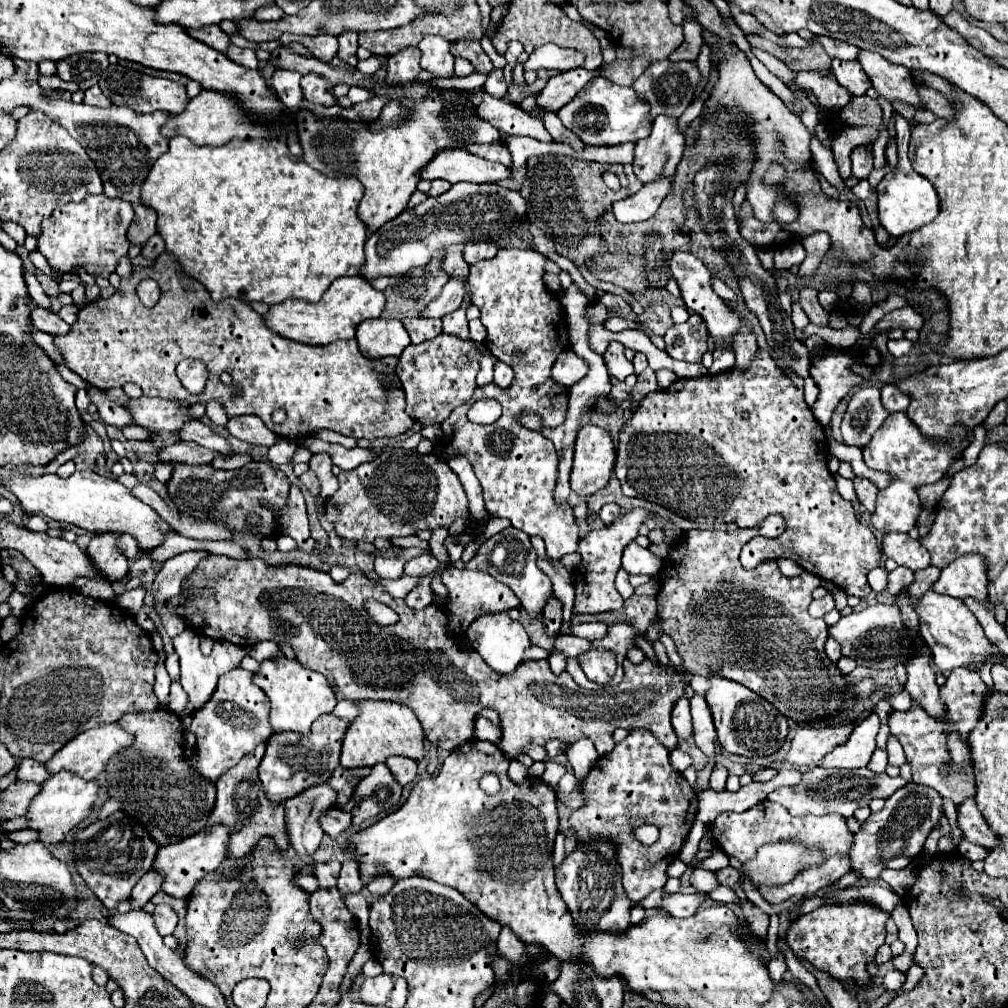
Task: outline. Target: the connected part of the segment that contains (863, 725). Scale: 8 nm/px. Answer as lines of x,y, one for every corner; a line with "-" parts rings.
872,711
868,717
864,717
848,743
840,745
840,749
834,749
828,757
820,761
822,767
844,767
844,769
858,769
866,767
874,749
876,749
876,735
880,729
880,719

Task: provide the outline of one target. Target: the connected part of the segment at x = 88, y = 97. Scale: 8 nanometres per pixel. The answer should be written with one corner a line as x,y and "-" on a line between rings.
98,85
90,87
88,91
84,91
84,103
94,105
94,107
110,107
112,105
112,101
108,97
104,97
104,93
100,91

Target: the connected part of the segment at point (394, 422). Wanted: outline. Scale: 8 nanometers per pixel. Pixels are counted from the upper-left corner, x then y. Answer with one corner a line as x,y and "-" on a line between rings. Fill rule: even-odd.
168,253
160,255
154,267
136,267
130,279
122,279
122,293
114,293
110,299
96,299
80,309
78,321
72,325
72,333
68,333
68,337
54,337
54,343
60,347
66,359
66,367
80,375
92,387
106,391
112,387
122,387
124,383
136,383
138,387
142,387
146,397
178,399
188,401
190,405
198,401
206,403
210,399
222,399
228,417
248,413
258,415
270,431
290,441
298,441
298,437
302,441
302,437
310,437
314,431
320,429
330,429
348,437
366,437
374,441
382,437
402,435
414,425
412,417
404,411
404,389
394,373
398,363
396,357
362,357
354,339
334,341
326,347
310,347
284,339
266,329
262,317
248,303
232,297
218,303
212,301
206,287
196,279
186,277
180,271
176,259
-
146,277
152,277
162,291
160,301
152,309
146,309
136,297
136,287
-
186,357
198,357
208,367
210,375
200,395
190,395
176,375
176,365
-
224,371
232,375
232,385
222,385
218,381
218,375
-
276,409
286,411
286,421
280,425
272,421
272,413

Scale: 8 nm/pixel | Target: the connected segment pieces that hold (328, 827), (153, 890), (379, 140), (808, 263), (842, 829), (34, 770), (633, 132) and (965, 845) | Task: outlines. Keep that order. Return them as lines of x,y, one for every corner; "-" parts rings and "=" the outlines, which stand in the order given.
332,807
332,809
326,809
326,811
320,815
318,821
320,821
320,827
324,829
324,833
328,833
332,839
336,839
338,835
342,835
342,833
348,829
352,817
350,817
350,813
=
152,869
152,871
148,871
148,873
136,883
136,887
132,889
132,895
130,895
132,909
142,909
142,905
148,903
158,891
160,891
160,877
158,877
158,873
=
446,89
444,93
430,93
426,101
402,99
402,103
410,107
410,119
400,127
384,127
382,131
374,131
372,127
354,131
338,117
318,121
310,111
298,111
296,115
304,161
326,177
358,177
366,187
358,205
358,217
370,233
378,231
408,207
408,201
420,181
418,171
436,155
436,151
462,147
462,143
498,141
498,129
472,113
464,91
=
814,233
806,239
802,239
802,245
806,249
806,259
800,265
802,273
798,273
798,277
812,277
812,275
816,275
814,271
822,263
822,257
830,249
830,237
826,233
=
762,801
760,805
756,805
750,811
744,813
722,813
714,819
714,823
710,825
710,829
714,831
714,839
718,841
718,847
728,855
728,857
736,857
740,863
750,861
756,857
756,849
764,843
772,843
772,841
784,841
784,839
798,839
800,843
808,845
810,849
822,849
826,853
826,863
820,867
810,867
806,871
802,871
792,883
784,885
784,887
770,887
770,885
760,885
760,895
776,905
782,903
790,897
808,897
818,893
820,889
830,887
834,881
838,881
842,875
846,875
850,871
850,857
848,851
854,843
854,833
848,829
846,819
840,817
838,813
828,813
822,817
814,817
814,815
806,815
806,817
792,817
782,805
776,805
772,801
=
22,761
16,769
18,781
30,781
30,783
44,783
50,777
50,773
44,769
44,763
38,761
=
592,77
588,85
576,93
576,97
564,105
556,113
566,129
576,133
586,145
594,147
608,147
608,145
620,145
620,143
636,143
650,133
648,123
648,103
640,101
636,97
636,91
632,87
618,87
616,83
604,79
604,77
=
966,839
960,843
958,851
960,851
962,857
966,857
966,859
970,859
970,861
978,861
978,859
986,859
986,857
988,857
988,849
984,849
984,847
980,847
980,845
974,845
974,843
966,841

